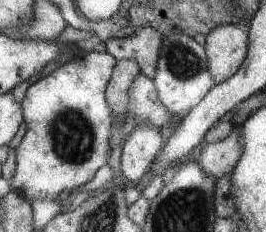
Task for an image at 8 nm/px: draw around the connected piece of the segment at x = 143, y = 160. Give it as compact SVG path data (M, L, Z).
M135 127L133 135L123 147L123 175L127 183L139 185L145 183L145 177L151 173L155 157L163 145L161 133L155 127Z

